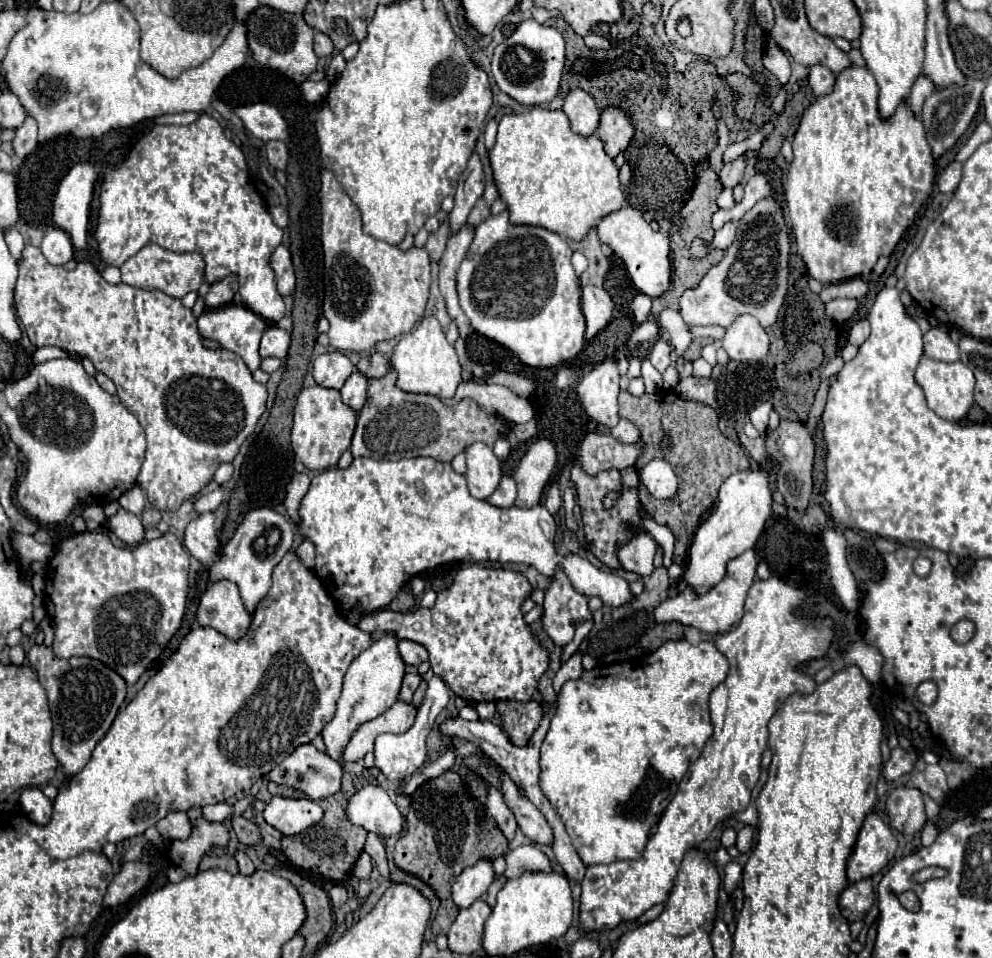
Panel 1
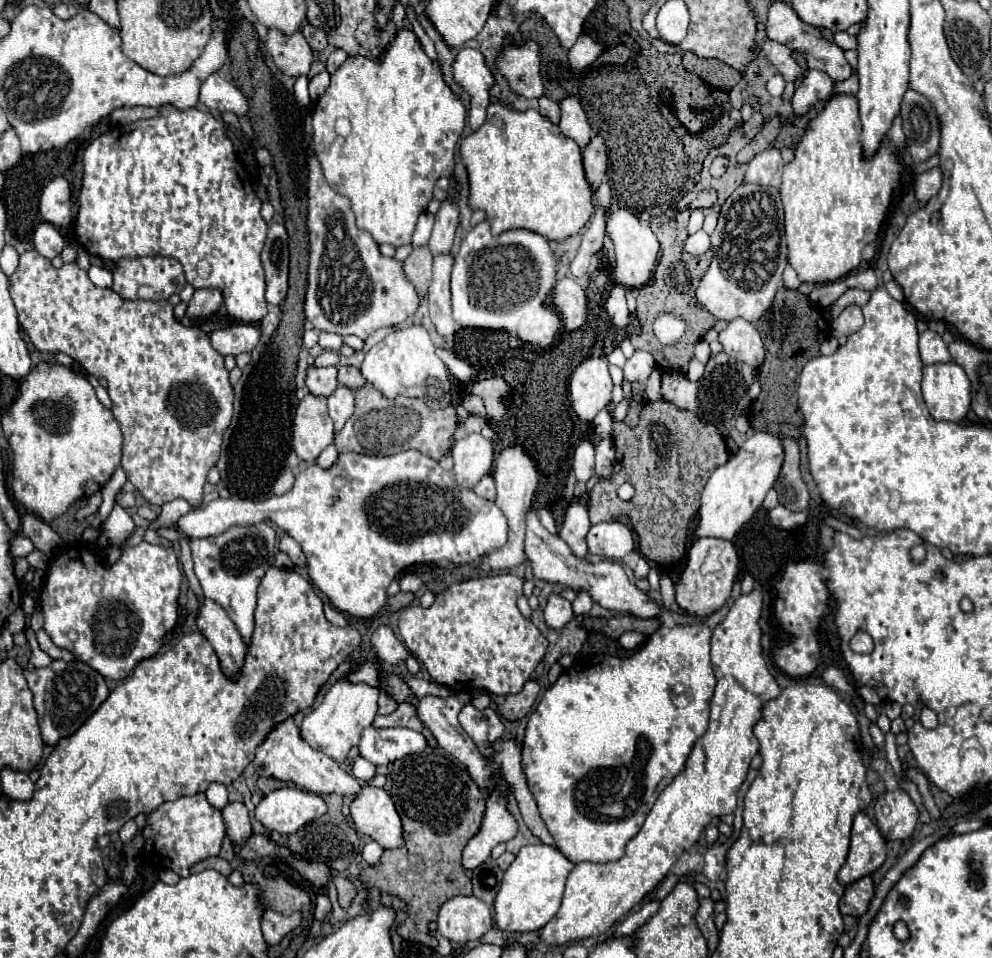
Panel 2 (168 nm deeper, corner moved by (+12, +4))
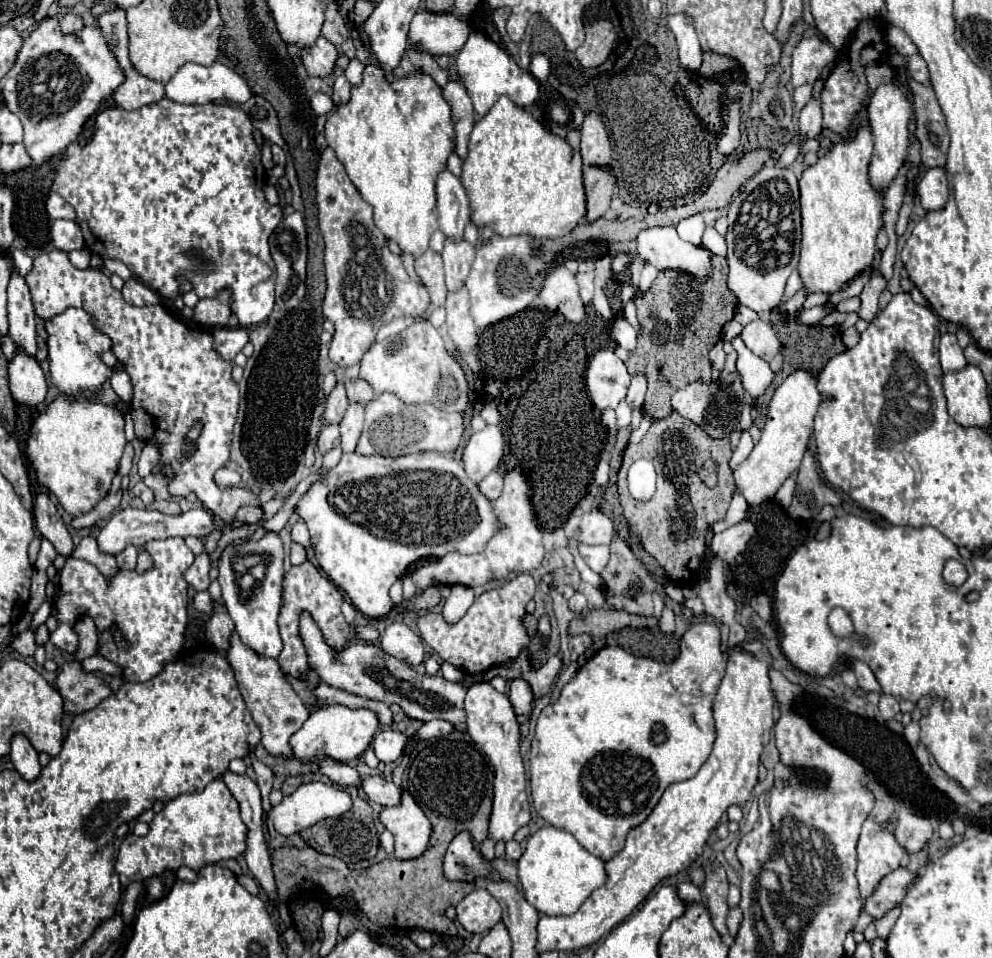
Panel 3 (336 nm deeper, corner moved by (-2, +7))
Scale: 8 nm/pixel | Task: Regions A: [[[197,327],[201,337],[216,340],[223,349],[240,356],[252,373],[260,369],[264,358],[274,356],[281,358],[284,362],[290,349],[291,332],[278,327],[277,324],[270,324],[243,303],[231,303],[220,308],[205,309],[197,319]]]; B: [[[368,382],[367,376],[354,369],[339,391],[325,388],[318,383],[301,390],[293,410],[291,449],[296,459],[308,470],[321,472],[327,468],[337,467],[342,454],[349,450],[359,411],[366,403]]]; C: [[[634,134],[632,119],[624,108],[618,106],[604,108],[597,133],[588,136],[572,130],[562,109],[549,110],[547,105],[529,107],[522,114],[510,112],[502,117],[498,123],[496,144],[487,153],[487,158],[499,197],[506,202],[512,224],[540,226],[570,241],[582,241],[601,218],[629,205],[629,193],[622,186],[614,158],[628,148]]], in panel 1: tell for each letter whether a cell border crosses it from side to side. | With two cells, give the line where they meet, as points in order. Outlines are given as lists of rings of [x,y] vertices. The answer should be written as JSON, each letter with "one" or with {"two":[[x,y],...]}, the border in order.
{"A":{"two":[[270,324],[260,336],[258,350],[262,359]]},"B":{"two":[[339,391],[340,398],[358,413]]},"C":{"two":[[596,133],[603,143],[604,150],[613,158]]}}

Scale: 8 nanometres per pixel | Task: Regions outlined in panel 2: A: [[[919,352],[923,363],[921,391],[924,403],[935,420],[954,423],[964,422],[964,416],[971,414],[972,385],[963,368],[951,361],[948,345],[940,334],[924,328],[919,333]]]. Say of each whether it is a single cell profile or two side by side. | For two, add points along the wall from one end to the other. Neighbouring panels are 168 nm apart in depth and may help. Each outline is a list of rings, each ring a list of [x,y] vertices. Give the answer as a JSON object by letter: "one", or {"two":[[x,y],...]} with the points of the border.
{"A":{"two":[[951,361],[931,363],[923,366]]}}

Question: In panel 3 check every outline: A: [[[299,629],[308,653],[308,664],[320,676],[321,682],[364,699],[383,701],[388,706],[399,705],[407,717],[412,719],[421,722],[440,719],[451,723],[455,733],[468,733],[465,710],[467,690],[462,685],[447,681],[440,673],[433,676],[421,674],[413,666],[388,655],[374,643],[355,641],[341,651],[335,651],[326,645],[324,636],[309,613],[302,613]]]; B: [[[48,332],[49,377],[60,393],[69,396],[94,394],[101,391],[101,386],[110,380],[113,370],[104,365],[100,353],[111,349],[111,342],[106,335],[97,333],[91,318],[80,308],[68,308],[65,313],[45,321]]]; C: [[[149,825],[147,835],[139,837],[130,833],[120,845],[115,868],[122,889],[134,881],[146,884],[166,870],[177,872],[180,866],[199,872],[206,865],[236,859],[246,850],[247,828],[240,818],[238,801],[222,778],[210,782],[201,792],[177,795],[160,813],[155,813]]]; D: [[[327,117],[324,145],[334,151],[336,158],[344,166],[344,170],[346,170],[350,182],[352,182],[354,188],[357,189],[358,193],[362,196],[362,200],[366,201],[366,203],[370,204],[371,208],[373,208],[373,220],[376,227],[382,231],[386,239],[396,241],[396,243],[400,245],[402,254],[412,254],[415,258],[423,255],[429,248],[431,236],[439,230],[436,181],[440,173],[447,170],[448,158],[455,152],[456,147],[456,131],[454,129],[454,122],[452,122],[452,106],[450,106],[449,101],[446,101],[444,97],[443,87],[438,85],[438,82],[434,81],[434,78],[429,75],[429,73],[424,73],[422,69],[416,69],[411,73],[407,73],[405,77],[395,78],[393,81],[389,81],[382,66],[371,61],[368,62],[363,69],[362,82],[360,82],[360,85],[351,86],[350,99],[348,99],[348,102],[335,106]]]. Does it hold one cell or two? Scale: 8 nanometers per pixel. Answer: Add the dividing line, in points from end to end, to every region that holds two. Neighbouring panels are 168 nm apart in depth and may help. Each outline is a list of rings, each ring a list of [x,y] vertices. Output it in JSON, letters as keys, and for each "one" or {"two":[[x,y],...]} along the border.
{"A":"one","B":"one","C":"one","D":"one"}

